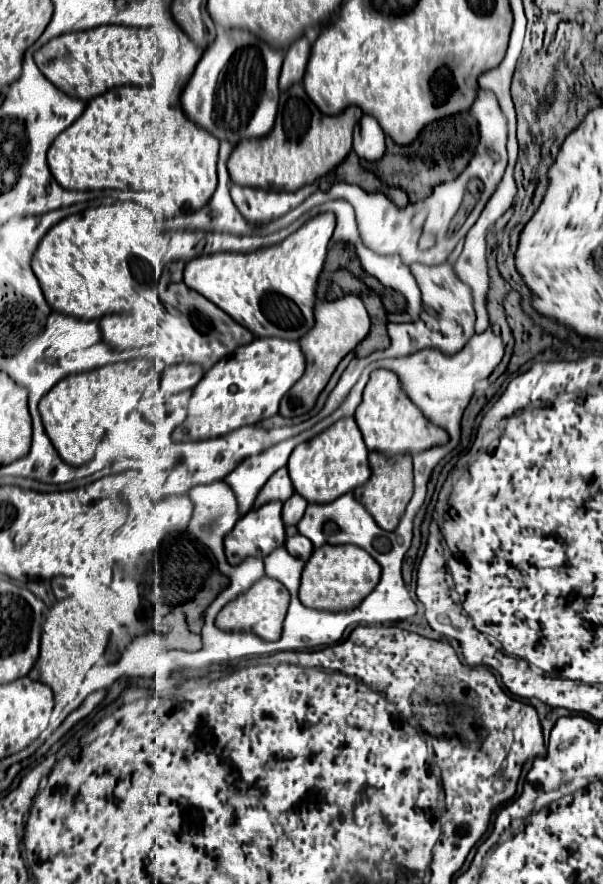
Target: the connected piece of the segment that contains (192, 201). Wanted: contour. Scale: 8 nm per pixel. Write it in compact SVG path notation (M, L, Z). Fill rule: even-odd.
M165 83L147 87L125 85L93 97L83 115L47 151L47 163L57 183L73 191L129 187L133 195L127 195L127 199L145 205L159 221L199 211L217 187L219 141L189 121L181 105L173 105L173 89L173 85L167 87ZM153 173L171 175L171 193L143 191L147 189L145 183L153 181Z

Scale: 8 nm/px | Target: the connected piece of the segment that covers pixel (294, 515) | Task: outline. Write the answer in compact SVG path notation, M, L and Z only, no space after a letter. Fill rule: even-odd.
M291 495L285 503L283 503L283 523L285 525L297 525L305 513L307 501L301 495Z

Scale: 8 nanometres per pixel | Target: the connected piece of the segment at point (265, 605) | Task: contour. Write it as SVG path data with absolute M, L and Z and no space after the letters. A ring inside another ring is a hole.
M263 577L247 593L239 595L231 603L227 603L223 607L223 611L217 615L215 625L223 631L253 633L253 635L261 637L263 641L277 641L281 637L281 627L283 627L283 619L287 615L287 607L289 607L289 591L285 589L285 585L281 585L279 581L275 581L271 577Z

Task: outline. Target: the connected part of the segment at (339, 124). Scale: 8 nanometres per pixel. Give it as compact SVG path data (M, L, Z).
M293 85L281 93L275 129L261 139L241 141L227 163L233 183L247 187L265 187L267 191L297 191L315 183L335 169L351 151L351 133L361 119L359 107L347 107L345 113L327 117L307 97L303 85Z

